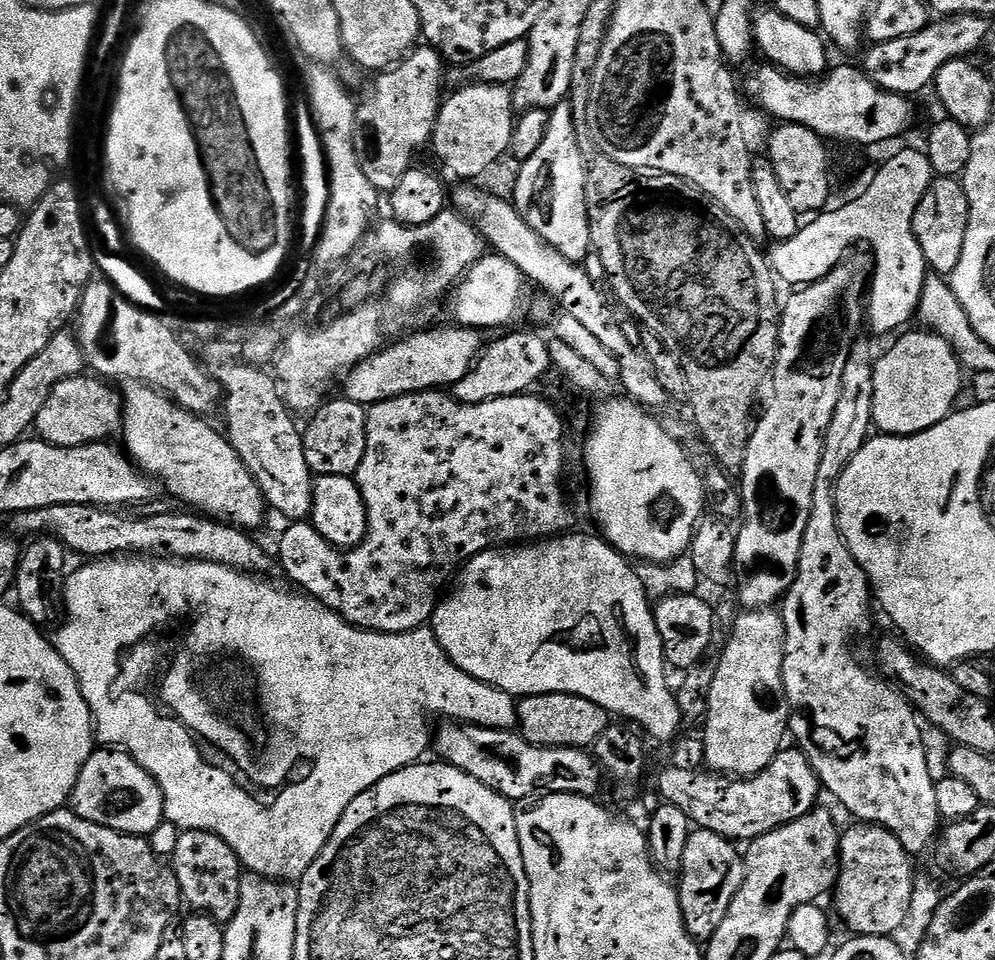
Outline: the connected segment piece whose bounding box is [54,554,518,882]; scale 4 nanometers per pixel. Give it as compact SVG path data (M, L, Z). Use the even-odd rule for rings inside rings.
M136 554L131 558L96 558L85 564L88 564L85 568L77 570L76 580L69 579L64 585L62 604L66 609L66 616L68 612L68 624L62 625L57 630L56 636L54 635L54 643L58 654L62 654L62 658L68 662L70 670L74 670L74 674L78 678L80 689L82 690L82 698L86 698L88 709L92 711L95 739L101 745L111 746L117 750L127 752L129 756L134 757L155 778L164 795L165 821L173 823L178 829L186 832L190 830L206 830L210 834L218 834L218 838L222 838L222 842L226 842L226 846L230 846L230 850L234 850L234 854L238 854L241 865L248 872L257 872L259 876L266 876L269 880L279 880L281 882L299 881L300 877L306 874L306 870L310 870L314 858L318 858L318 854L322 854L326 842L334 834L334 830L338 826L342 814L346 814L350 802L354 802L354 798L358 798L358 794L362 794L366 790L373 788L378 782L382 782L382 778L386 778L398 770L409 768L411 764L417 763L423 757L420 755L427 748L429 751L430 724L428 728L428 720L424 717L424 712L441 712L441 717L451 718L465 724L480 724L484 728L506 728L512 730L517 727L517 701L514 697L509 692L498 690L494 686L490 686L481 680L476 680L470 674L462 671L444 652L442 646L436 640L431 627L415 628L409 632L370 632L367 628L355 628L353 624L343 620L337 612L330 611L322 602L311 599L299 591L291 590L292 592L287 592L284 588L276 589L274 585L267 584L264 581L267 579L257 578L255 575L247 572L234 570L230 566L222 566L221 564L206 562L205 560L178 561L171 558L157 558L151 554Z

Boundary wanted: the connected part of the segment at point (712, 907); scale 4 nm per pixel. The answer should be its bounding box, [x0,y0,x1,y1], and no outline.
[678,830,744,942]

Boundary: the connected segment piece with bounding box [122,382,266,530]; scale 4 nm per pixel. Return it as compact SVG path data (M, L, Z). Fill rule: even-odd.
M125 383L122 403L123 447L127 455L136 467L143 468L159 481L169 497L197 513L233 524L235 528L256 530L265 523L266 505L256 477L250 474L242 458L238 458L223 431L215 432L204 421L207 419L187 412L169 396L146 384Z

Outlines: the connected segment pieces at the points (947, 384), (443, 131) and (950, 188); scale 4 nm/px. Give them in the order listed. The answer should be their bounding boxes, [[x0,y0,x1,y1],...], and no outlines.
[[872,331,962,436],[431,82,514,182],[913,176,970,278]]

